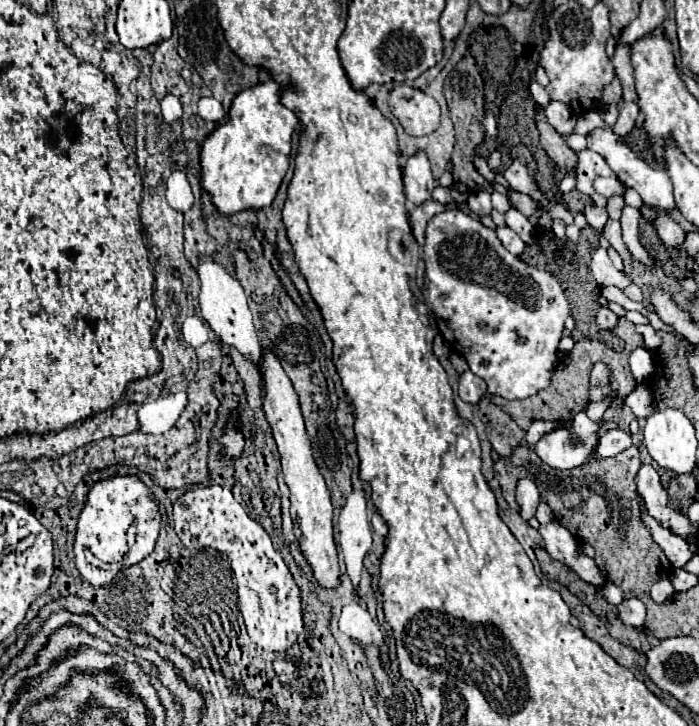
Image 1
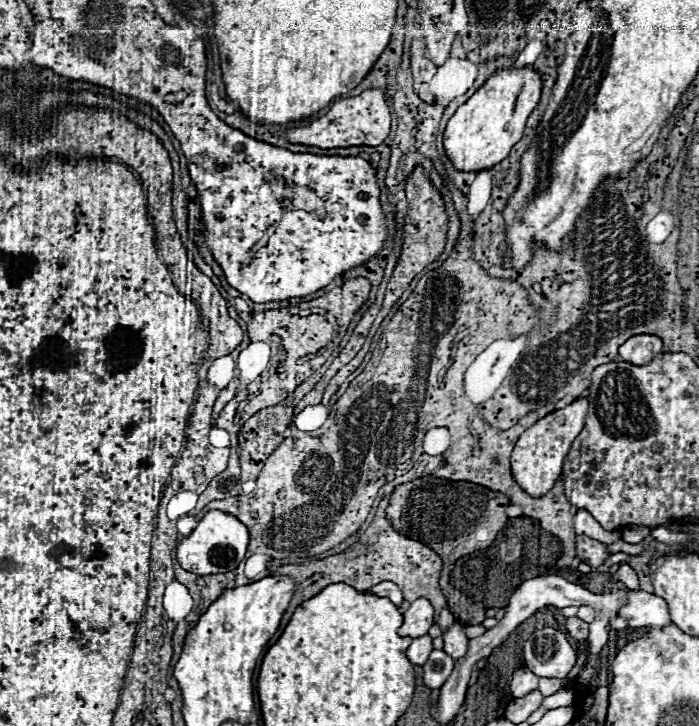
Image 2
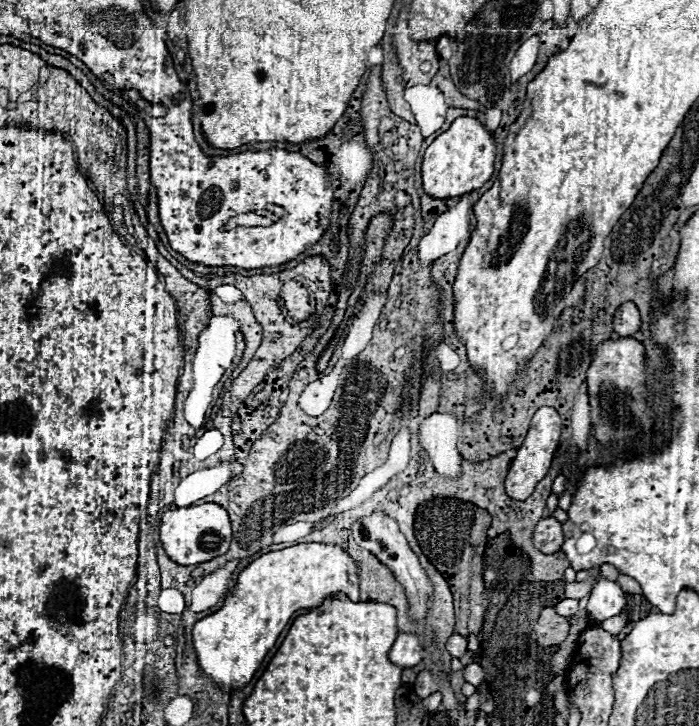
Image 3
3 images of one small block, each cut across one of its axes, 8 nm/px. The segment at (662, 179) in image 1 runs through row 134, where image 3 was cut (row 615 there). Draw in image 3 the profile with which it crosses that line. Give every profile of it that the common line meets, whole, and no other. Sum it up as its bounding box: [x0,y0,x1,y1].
[586,578,626,626]

